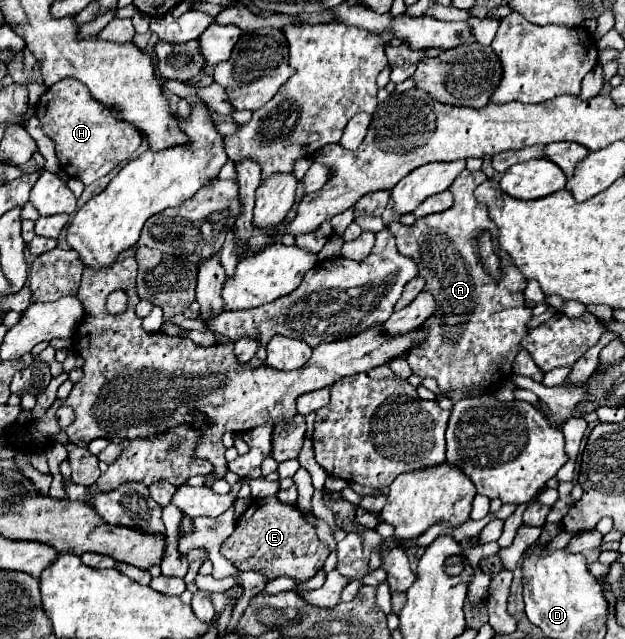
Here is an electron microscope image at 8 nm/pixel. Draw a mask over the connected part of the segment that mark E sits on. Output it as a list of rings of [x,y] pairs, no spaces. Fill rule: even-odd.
[[[276,496],[260,498],[238,520],[234,532],[221,546],[221,554],[232,561],[238,570],[260,570],[270,580],[290,576],[296,582],[306,582],[324,566],[330,550],[322,544],[314,528],[300,516],[300,512],[282,504]]]

